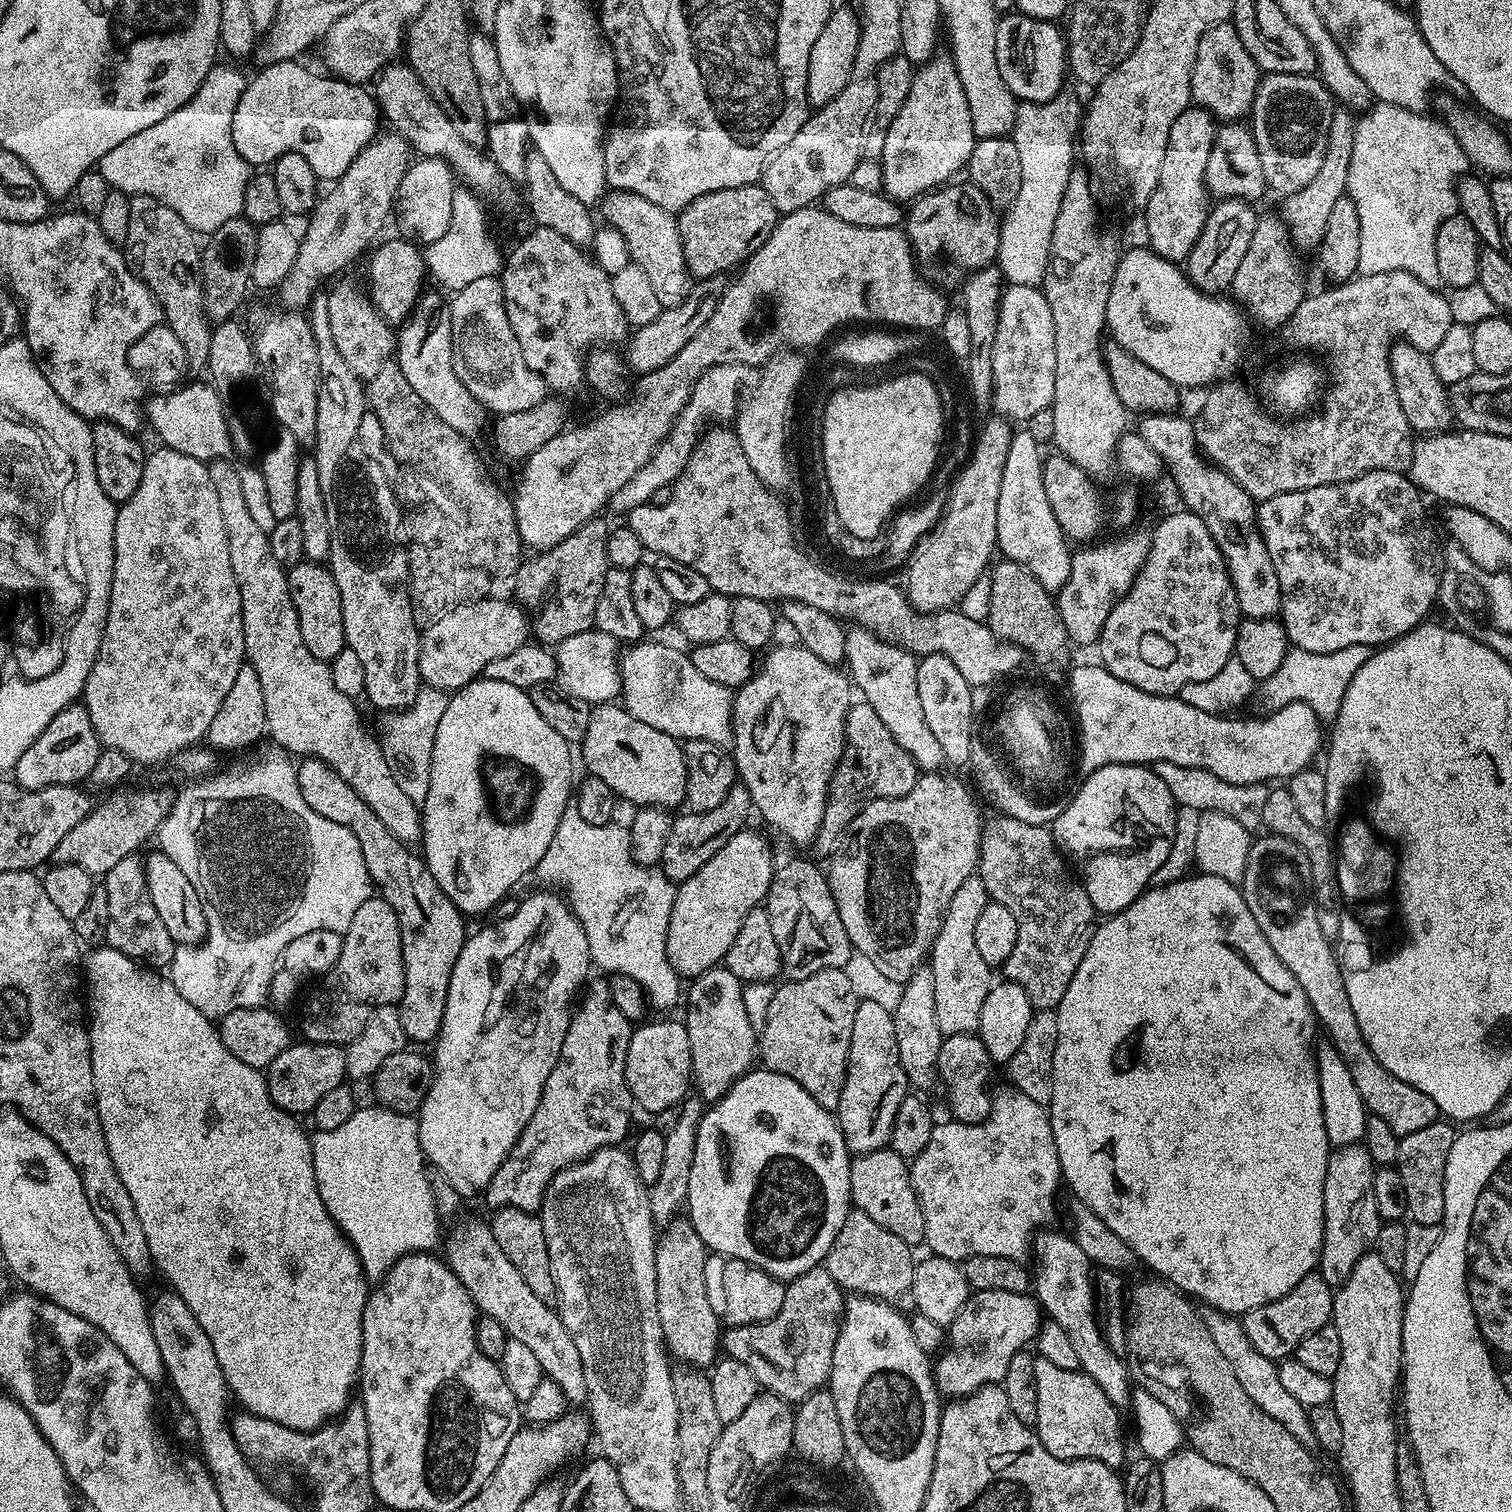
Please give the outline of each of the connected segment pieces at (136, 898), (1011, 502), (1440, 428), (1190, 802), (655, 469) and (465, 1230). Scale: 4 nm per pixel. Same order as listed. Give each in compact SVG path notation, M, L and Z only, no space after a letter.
M139 855L122 858L102 877L102 886L106 890L106 903L109 904L108 925L104 940L107 947L126 954L153 970L164 970L171 965L178 947L170 938L158 910L154 910L148 887L144 881L144 862Z
M1026 428L1017 429L1011 438L1009 453L1006 454L1006 463L1002 470L1001 489L998 494L997 511L997 551L1008 560L1016 561L1023 568L1030 570L1042 583L1047 592L1058 594L1070 578L1072 565L1072 548L1066 539L1064 531L1058 525L1057 518L1047 501L1045 486L1042 481L1044 456L1041 455L1042 446L1034 441Z
M1397 342L1388 351L1388 361L1390 374L1394 378L1394 390L1398 394L1402 414L1406 414L1409 429L1416 434L1449 431L1453 427L1454 417L1448 401L1448 388L1442 378L1438 378L1438 370L1434 370L1431 355L1418 350L1413 344Z
M1158 762L1152 769L1162 778L1162 782L1166 783L1166 788L1170 790L1179 807L1227 814L1251 832L1257 831L1262 826L1263 806L1269 789L1267 785L1224 782L1222 778L1217 778L1208 770L1202 770L1200 767L1176 766L1172 762Z
M719 364L710 370L703 372L698 378L698 382L692 388L692 399L687 407L680 411L676 421L672 423L672 428L666 434L666 438L661 442L656 453L622 486L612 495L610 508L621 514L627 514L632 508L647 505L651 501L654 490L659 490L661 486L673 485L682 474L687 460L696 446L697 440L705 431L707 420L710 422L728 422L735 417L738 405L741 403L740 396L740 372L741 369L734 364Z
M468 1220L465 1224L459 1224L455 1225L457 1228L449 1236L447 1233L442 1244L445 1252L443 1255L453 1274L462 1282L462 1286L466 1286L477 1311L481 1315L497 1319L509 1339L529 1347L542 1366L545 1377L561 1386L571 1405L583 1405L588 1396L585 1371L582 1370L578 1346L575 1346L574 1340L565 1330L559 1313L551 1305L542 1302L542 1298L538 1298L530 1286L526 1286L526 1281L522 1274L518 1274L514 1262L502 1254L502 1246L498 1246L494 1238L491 1223Z

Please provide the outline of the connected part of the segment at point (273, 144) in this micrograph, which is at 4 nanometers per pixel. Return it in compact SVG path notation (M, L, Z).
M294 59L265 64L253 80L251 77L245 83L242 98L238 98L238 106L234 110L234 146L249 166L271 166L282 154L302 154L302 158L310 162L317 181L335 182L346 174L350 162L362 154L364 147L376 139L381 131L382 113L375 95L367 87L349 84L347 80L331 74L314 76L310 69L303 68L300 63L299 59Z

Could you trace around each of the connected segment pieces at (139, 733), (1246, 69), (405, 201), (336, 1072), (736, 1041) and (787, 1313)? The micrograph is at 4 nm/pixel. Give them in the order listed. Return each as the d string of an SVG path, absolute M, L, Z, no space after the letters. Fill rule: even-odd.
M157 446L144 458L142 482L138 482L138 490L116 509L114 522L114 574L110 586L110 606L106 626L102 634L102 642L98 650L98 658L86 678L86 686L82 693L84 709L90 714L94 730L98 734L104 748L122 750L137 765L160 764L171 761L184 748L199 745L210 730L210 722L214 722L222 701L234 686L234 677L246 663L244 654L244 627L242 626L242 594L238 590L238 582L234 578L234 566L230 566L230 542L226 538L226 525L222 523L222 509L218 507L218 494L214 490L214 482L210 482L208 464L189 454L165 446Z
M1231 22L1216 24L1198 42L1198 54L1192 71L1192 99L1220 122L1240 122L1252 111L1256 87L1262 70L1250 58L1250 50L1242 46L1238 30Z
M421 157L417 161L413 161L409 165L406 174L403 175L402 182L399 183L399 194L394 206L396 218L399 218L400 226L405 231L403 233L407 237L427 246L438 240L448 229L448 223L450 217L452 217L452 194L456 187L456 176L452 168L442 159Z
M293 1042L270 1062L266 1070L268 1093L284 1112L311 1114L325 1094L334 1090L334 1086L345 1083L347 1074L346 1054L341 1045Z
M717 966L706 970L700 976L691 977L689 984L692 985L686 988L688 1013L682 1016L682 1022L690 1034L694 1092L705 1102L715 1102L726 1095L739 1076L753 1067L752 1059L755 1061L758 1056L758 1029L750 1026L750 1014L746 1014L745 985L734 974L730 974L728 968Z
M824 1267L806 1270L798 1278L787 1281L784 1290L782 1310L761 1324L743 1324L737 1328L729 1327L722 1336L722 1352L729 1360L742 1362L754 1374L757 1385L763 1391L772 1392L789 1402L805 1400L812 1392L823 1389L832 1375L834 1346L838 1342L840 1324L844 1321L846 1293Z

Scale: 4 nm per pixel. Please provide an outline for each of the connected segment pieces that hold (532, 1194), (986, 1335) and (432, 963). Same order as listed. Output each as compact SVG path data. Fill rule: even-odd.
M593 979L583 989L582 999L573 1011L572 1021L566 1030L566 1042L562 1042L562 1054L554 1070L550 1070L550 1078L546 1078L538 1110L534 1110L534 1118L526 1122L518 1142L510 1150L502 1166L498 1166L498 1174L490 1178L488 1187L482 1193L483 1199L488 1199L489 1209L517 1208L523 1212L535 1213L544 1201L544 1191L554 1174L594 1155L598 1150L625 1143L624 1135L628 1132L628 1123L632 1120L632 1112L634 1113L634 1101L626 1086L624 1073L626 1050L632 1037L633 1025L624 1017L622 1010L614 1006L607 979L600 979Z
M982 1290L972 1292L968 1301L958 1310L951 1324L946 1328L946 1343L934 1360L936 1390L941 1397L959 1398L976 1391L983 1384L1000 1384L1006 1374L1006 1366L1010 1366L1010 1358L1014 1354L1025 1351L1040 1333L1042 1309L1035 1295L1023 1292L1010 1294L1010 1290Z
M311 758L301 759L296 764L296 776L306 806L322 814L322 818L346 826L346 830L358 838L375 891L390 902L394 914L398 914L404 959L404 993L398 1007L405 1041L435 1041L442 1026L442 1014L446 1014L450 974L454 974L454 962L458 962L458 954L466 939L464 913L446 898L423 859L417 853L415 856L409 845L394 838L378 814L374 814L374 810L370 810L370 806L366 806L366 802L362 802L356 791L328 764Z

